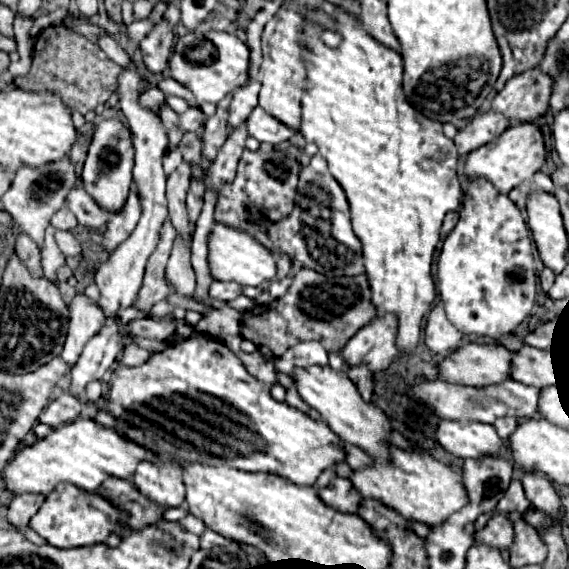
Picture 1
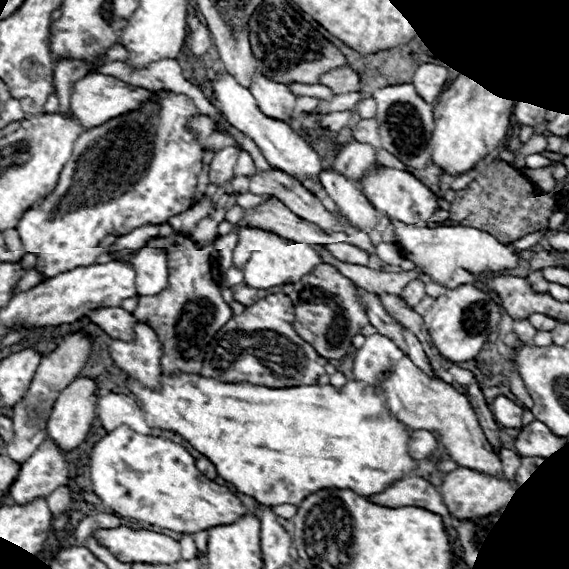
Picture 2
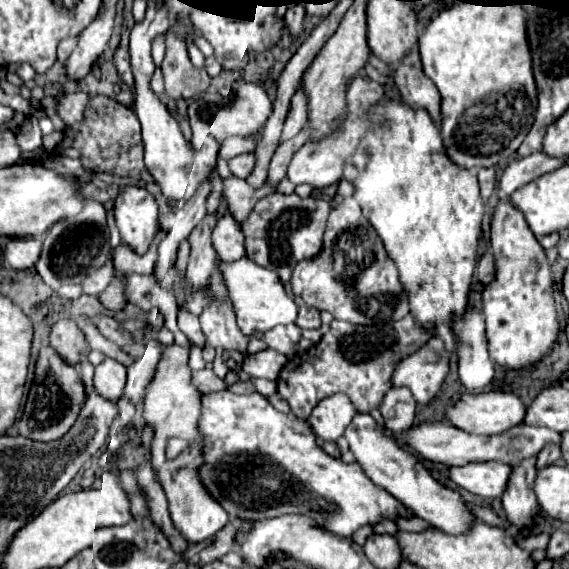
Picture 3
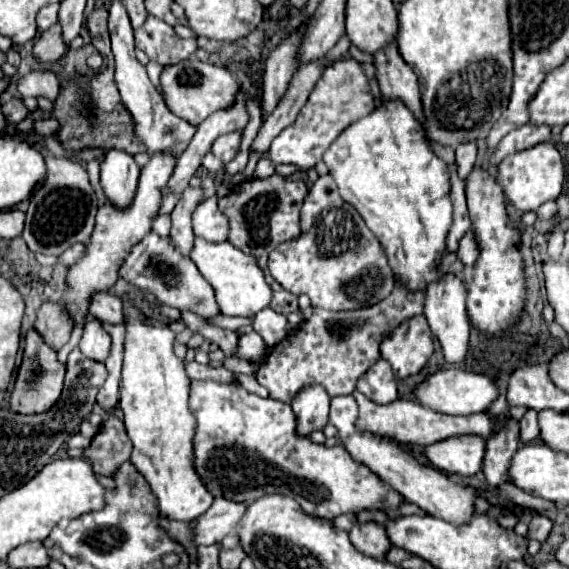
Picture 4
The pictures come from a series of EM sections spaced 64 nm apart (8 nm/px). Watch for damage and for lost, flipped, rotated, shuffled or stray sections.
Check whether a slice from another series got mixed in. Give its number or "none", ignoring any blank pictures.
none

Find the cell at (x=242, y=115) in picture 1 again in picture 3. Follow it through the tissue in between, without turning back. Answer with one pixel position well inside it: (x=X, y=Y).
(x=297, y=117)

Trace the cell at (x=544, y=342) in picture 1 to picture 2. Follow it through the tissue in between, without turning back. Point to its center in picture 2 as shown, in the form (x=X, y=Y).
(x=58, y=500)

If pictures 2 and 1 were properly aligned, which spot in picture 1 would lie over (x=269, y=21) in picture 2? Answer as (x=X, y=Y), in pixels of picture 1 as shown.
(x=14, y=355)

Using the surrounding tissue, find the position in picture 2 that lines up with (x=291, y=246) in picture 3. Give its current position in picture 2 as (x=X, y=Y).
(x=316, y=308)

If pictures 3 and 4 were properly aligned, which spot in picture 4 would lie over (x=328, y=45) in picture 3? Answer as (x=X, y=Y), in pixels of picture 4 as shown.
(x=302, y=29)

